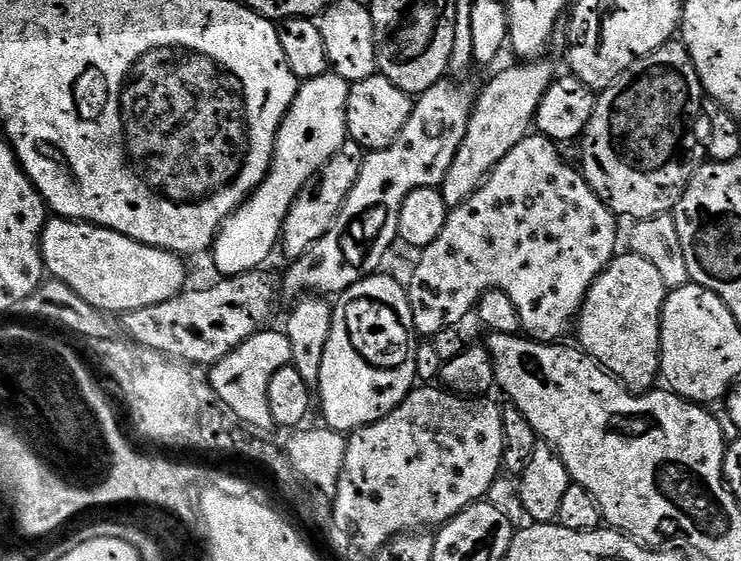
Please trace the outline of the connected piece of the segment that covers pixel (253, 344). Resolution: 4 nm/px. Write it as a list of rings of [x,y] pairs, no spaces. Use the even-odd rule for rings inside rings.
[[[261,330],[253,334],[249,340],[242,342],[226,358],[211,365],[208,372],[208,380],[214,386],[214,394],[238,414],[238,418],[244,424],[261,430],[273,427],[272,415],[270,414],[270,402],[268,391],[270,390],[270,378],[278,374],[278,370],[289,367],[292,362],[290,350],[290,338],[283,331],[268,332]]]

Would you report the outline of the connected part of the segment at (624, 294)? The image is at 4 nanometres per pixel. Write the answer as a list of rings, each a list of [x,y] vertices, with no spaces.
[[[620,254],[593,282],[580,307],[579,347],[637,394],[649,391],[660,376],[660,315],[665,295],[662,277],[651,262]]]

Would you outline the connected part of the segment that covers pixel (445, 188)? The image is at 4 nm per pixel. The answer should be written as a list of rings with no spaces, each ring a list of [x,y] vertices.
[[[532,58],[527,62],[516,62],[513,68],[500,72],[475,97],[472,115],[468,117],[468,133],[462,138],[462,146],[458,146],[458,154],[454,162],[450,162],[450,170],[446,170],[446,178],[440,183],[440,193],[454,209],[466,198],[470,198],[476,189],[484,183],[494,166],[518,146],[525,136],[529,135],[536,119],[538,102],[542,102],[542,94],[552,85],[554,71],[547,64],[547,59]]]

